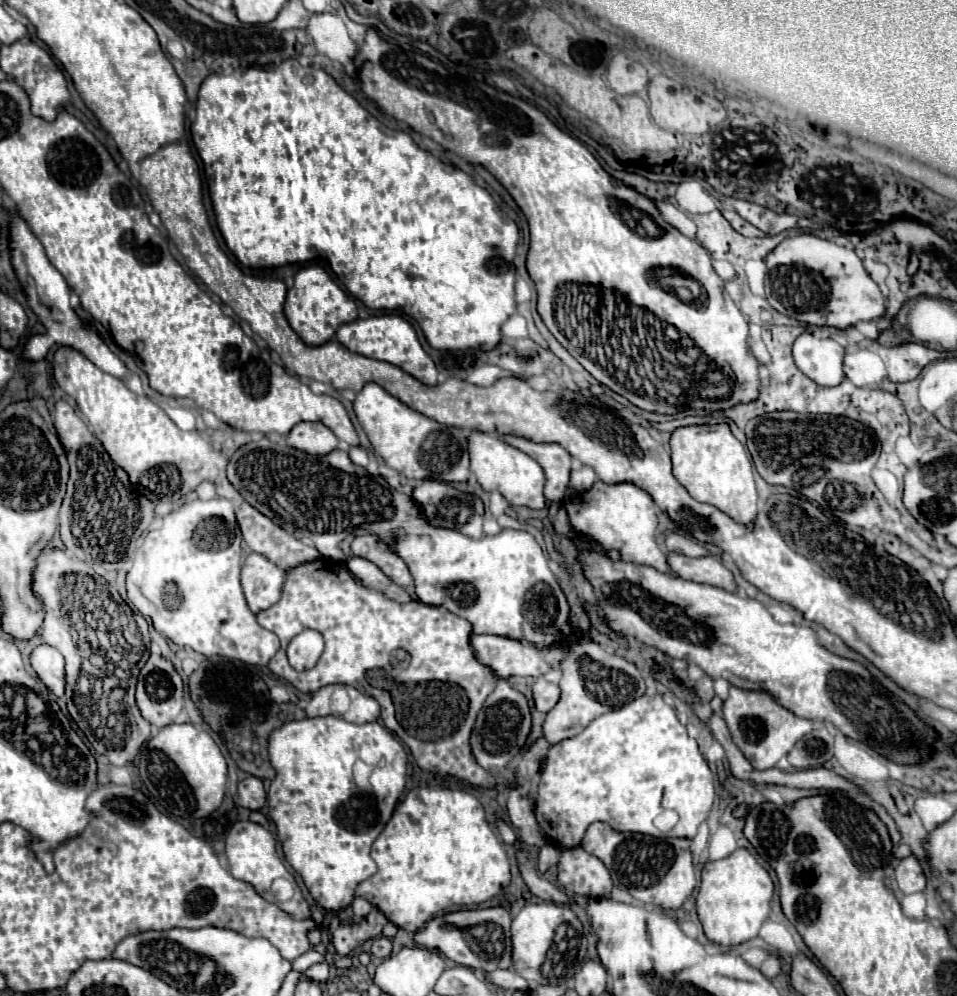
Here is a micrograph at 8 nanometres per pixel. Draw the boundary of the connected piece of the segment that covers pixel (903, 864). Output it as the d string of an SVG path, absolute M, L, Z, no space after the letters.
M913 856L903 858L899 862L899 866L895 868L895 882L897 882L899 892L903 892L903 894L923 892L925 876L923 876L923 870L921 870L919 862Z

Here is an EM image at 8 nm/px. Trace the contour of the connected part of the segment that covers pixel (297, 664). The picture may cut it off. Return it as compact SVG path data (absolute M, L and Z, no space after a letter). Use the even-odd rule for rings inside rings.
M303 630L287 644L287 658L289 664L297 670L309 670L317 664L319 656L323 654L323 636L317 630Z

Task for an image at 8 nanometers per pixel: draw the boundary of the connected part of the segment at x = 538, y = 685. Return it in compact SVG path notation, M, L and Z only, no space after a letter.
M539 678L533 684L533 700L539 712L549 712L559 702L559 686L547 682L545 678Z

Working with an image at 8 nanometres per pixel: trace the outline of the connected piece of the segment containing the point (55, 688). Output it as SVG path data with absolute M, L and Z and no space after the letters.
M41 644L33 648L31 654L31 664L43 684L55 694L55 696L65 696L65 658L61 656L59 650L53 646Z

